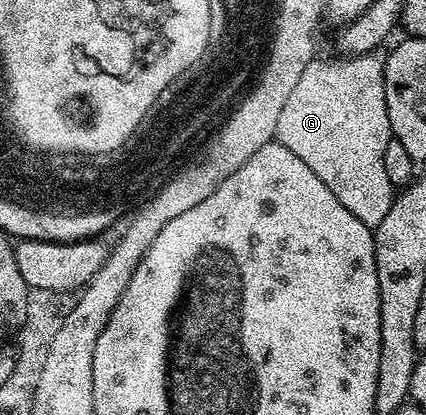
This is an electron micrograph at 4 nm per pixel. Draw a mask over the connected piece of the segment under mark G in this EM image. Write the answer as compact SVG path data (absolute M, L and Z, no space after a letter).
M379 52L344 55L341 61L320 61L313 59L302 71L302 79L298 79L298 87L290 91L290 99L286 99L286 107L282 107L282 115L278 115L278 127L275 140L282 147L294 151L330 192L338 198L338 203L350 211L357 219L362 219L369 227L374 227L390 215L390 207L394 200L394 187L386 175L386 163L382 163L382 155L386 155L388 142L393 140L390 119L386 111L386 91L384 90L384 57Z

